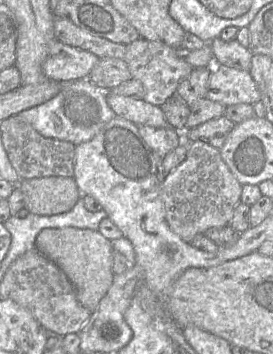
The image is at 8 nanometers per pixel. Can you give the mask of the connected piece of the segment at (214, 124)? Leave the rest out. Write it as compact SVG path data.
M226 116L213 118L193 128L184 129L184 142L202 141L220 149L236 124Z

